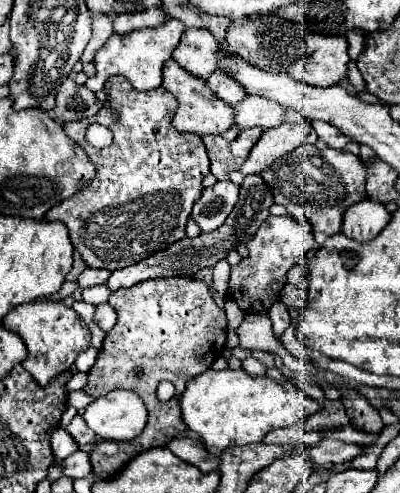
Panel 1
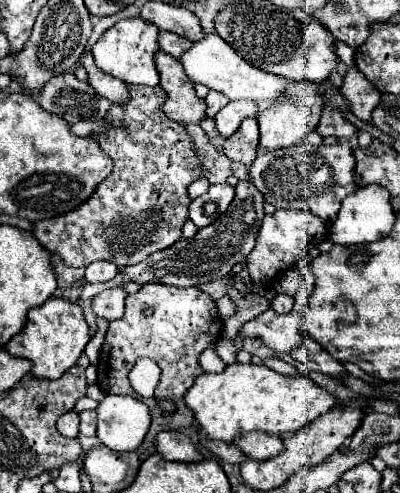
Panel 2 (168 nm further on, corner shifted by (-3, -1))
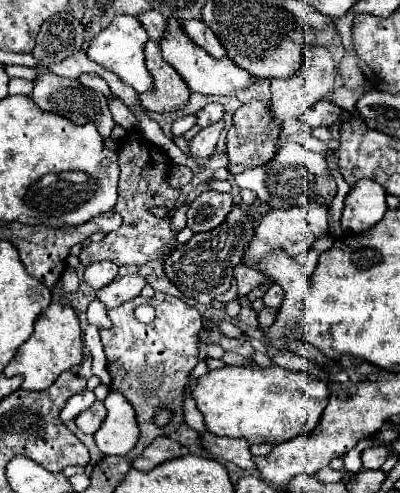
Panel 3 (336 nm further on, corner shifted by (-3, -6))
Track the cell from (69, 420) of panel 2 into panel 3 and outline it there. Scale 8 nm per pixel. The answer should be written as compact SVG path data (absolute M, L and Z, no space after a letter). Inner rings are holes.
M82 389L82 393L72 395L72 397L68 399L66 407L64 407L64 409L62 409L62 413L60 413L60 419L66 423L68 419L78 417L78 415L80 415L82 411L86 411L94 401L96 401L94 391L90 391L90 389Z

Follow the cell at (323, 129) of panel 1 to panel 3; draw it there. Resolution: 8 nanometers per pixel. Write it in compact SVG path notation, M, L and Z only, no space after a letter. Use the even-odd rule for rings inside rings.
M322 99L322 101L318 101L312 109L308 109L302 117L300 117L300 121L304 121L306 125L310 125L310 127L330 127L330 125L334 125L336 121L340 121L342 119L342 109L340 107L336 107L332 101L326 101L326 99Z

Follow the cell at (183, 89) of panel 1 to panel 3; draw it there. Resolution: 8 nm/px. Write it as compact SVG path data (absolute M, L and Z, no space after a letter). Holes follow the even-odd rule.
M148 39L144 47L146 55L146 67L154 79L154 87L142 95L138 95L140 105L148 111L156 113L166 113L166 111L176 111L180 105L190 97L190 89L186 87L184 79L170 67L162 55L160 55L160 45L152 39Z

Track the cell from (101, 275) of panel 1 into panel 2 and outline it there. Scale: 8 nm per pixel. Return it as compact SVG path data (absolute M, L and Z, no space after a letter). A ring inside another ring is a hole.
M94 262L86 268L86 282L96 284L96 282L108 282L116 276L118 266L114 266L114 262Z

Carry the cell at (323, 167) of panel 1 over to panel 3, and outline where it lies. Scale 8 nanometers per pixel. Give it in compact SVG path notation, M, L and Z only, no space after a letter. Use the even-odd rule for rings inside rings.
M284 143L270 163L266 163L262 167L246 169L244 173L234 175L234 181L240 189L254 191L260 201L270 203L270 207L274 207L274 209L302 205L308 201L330 203L332 197L336 195L336 181L332 179L332 175L328 171L324 155L308 151L298 143Z

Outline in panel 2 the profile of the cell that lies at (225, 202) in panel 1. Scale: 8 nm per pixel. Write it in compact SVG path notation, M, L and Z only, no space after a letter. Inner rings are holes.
M212 184L210 190L190 204L190 220L198 228L206 228L216 222L234 200L234 188L230 184Z

